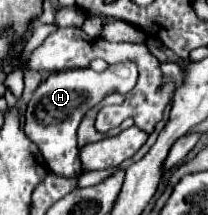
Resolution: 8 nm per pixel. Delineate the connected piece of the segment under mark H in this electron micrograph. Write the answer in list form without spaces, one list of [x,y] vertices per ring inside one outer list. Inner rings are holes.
[[[124,62],[124,64],[112,64],[104,72],[94,72],[90,68],[54,72],[34,90],[30,102],[26,104],[26,118],[24,118],[26,136],[38,144],[52,174],[62,178],[78,178],[82,174],[82,162],[76,146],[76,130],[80,120],[90,108],[100,104],[104,96],[112,92],[120,94],[130,92],[130,88],[134,88],[136,84],[136,78],[138,78],[136,66]]]

